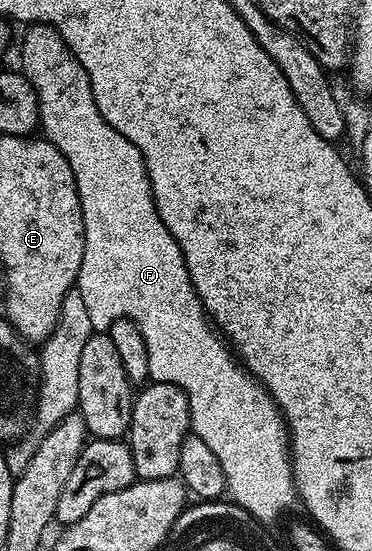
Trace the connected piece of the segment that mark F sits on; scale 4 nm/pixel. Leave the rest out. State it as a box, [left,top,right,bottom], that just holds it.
[18,23,295,485]

